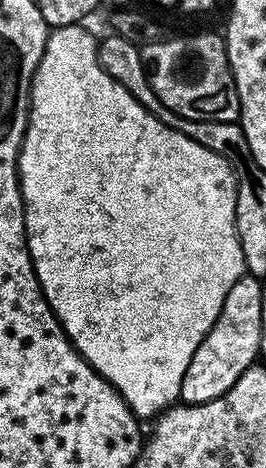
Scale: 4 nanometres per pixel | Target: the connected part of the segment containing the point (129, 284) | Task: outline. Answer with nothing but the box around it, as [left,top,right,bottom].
[19,24,243,418]

